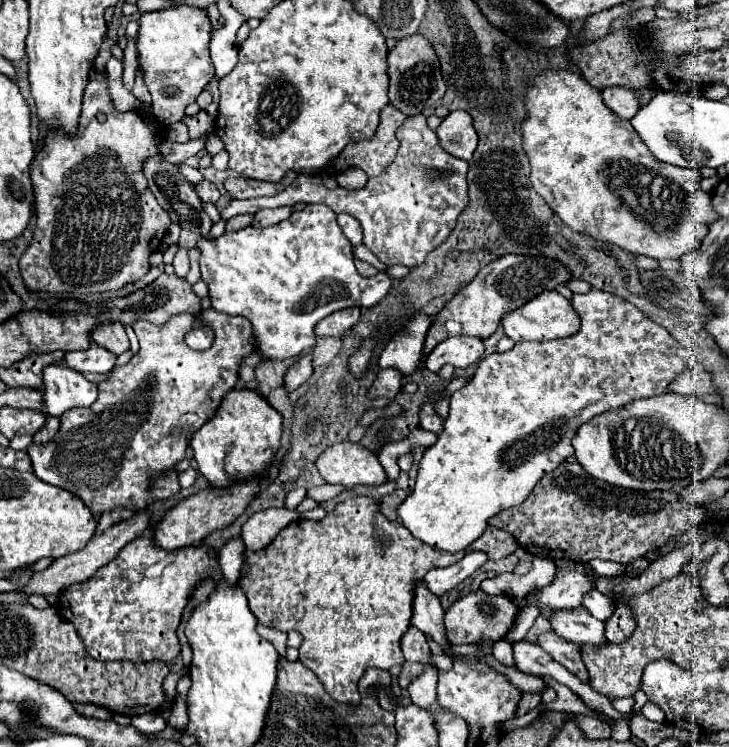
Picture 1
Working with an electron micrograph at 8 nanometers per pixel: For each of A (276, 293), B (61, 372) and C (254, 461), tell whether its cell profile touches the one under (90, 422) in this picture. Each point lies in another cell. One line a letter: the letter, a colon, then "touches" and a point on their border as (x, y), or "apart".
A: touches (242, 316)
B: touches (83, 407)
C: touches (218, 406)

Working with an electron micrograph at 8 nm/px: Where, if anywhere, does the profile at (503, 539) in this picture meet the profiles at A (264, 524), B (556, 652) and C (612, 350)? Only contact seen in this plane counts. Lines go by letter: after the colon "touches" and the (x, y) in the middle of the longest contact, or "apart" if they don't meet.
A: touches (274, 537)
B: apart
C: touches (434, 546)

